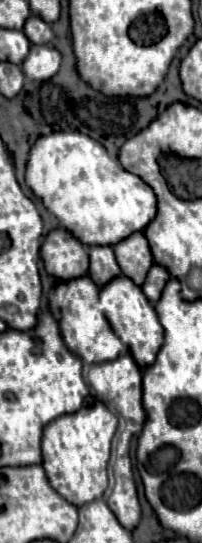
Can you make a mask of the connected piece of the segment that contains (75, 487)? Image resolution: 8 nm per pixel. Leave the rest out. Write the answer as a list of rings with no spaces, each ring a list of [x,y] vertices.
[[[93,396],[85,398],[85,404],[75,414],[63,414],[45,426],[41,440],[43,468],[47,472],[49,484],[73,506],[83,506],[85,502],[93,502],[103,496],[107,488],[107,462],[111,454],[111,438],[115,436],[115,432],[117,432],[117,416],[103,402],[97,402],[97,398]]]

